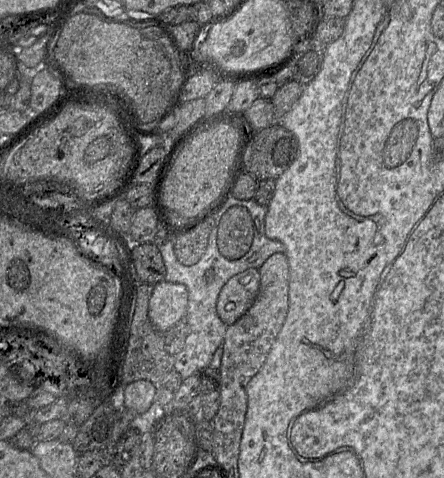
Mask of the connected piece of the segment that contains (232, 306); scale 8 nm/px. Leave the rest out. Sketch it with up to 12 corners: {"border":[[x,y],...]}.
{"border":[[249,268],[222,287],[216,311],[227,325],[252,306],[260,274]]}

